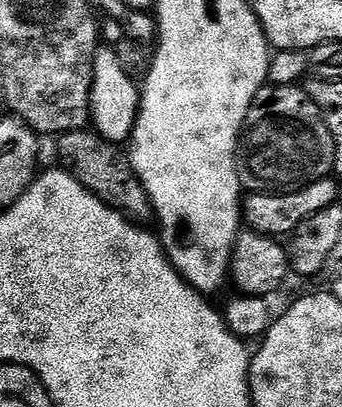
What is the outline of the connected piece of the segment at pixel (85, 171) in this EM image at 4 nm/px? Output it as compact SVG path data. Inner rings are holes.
M86 128L62 133L57 137L56 144L58 144L58 160L62 163L59 164L61 171L77 178L97 200L119 212L132 224L146 226L149 225L149 220L151 223L155 219L154 208L150 205L148 194L136 170L130 165L129 155L120 150L119 145Z

